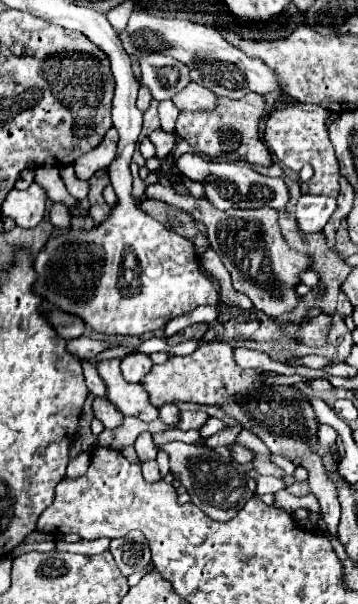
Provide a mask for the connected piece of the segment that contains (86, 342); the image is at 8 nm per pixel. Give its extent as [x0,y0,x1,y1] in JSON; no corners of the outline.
[67,337,111,359]

